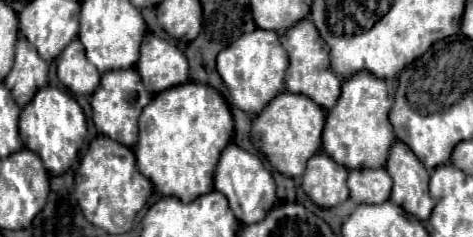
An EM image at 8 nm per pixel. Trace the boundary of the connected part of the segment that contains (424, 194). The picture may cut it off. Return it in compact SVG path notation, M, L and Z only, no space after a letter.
M395 141L385 169L393 179L391 201L421 221L427 221L433 211L433 199L429 195L429 173L423 163L405 143Z

